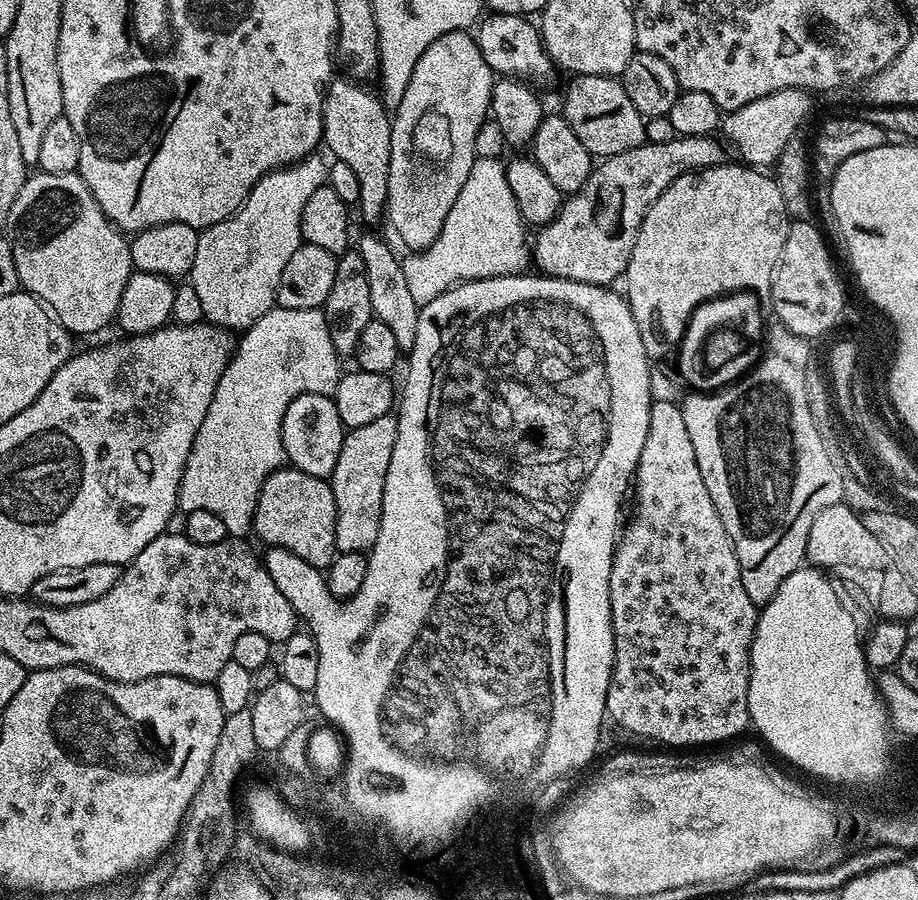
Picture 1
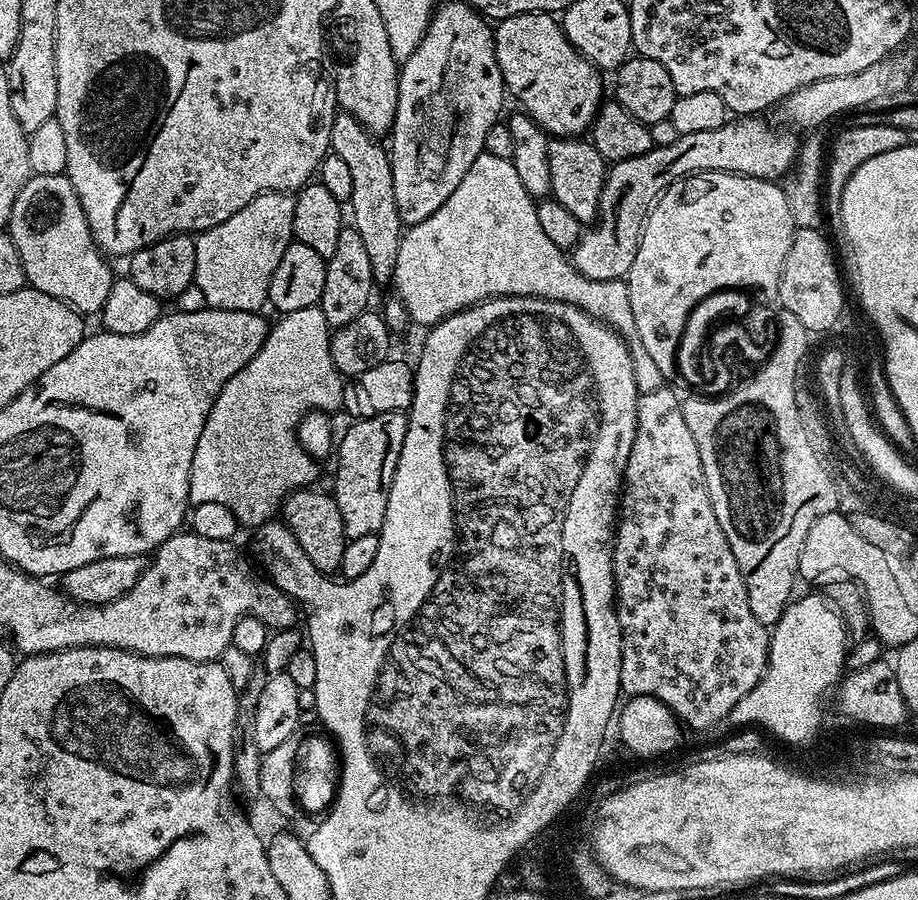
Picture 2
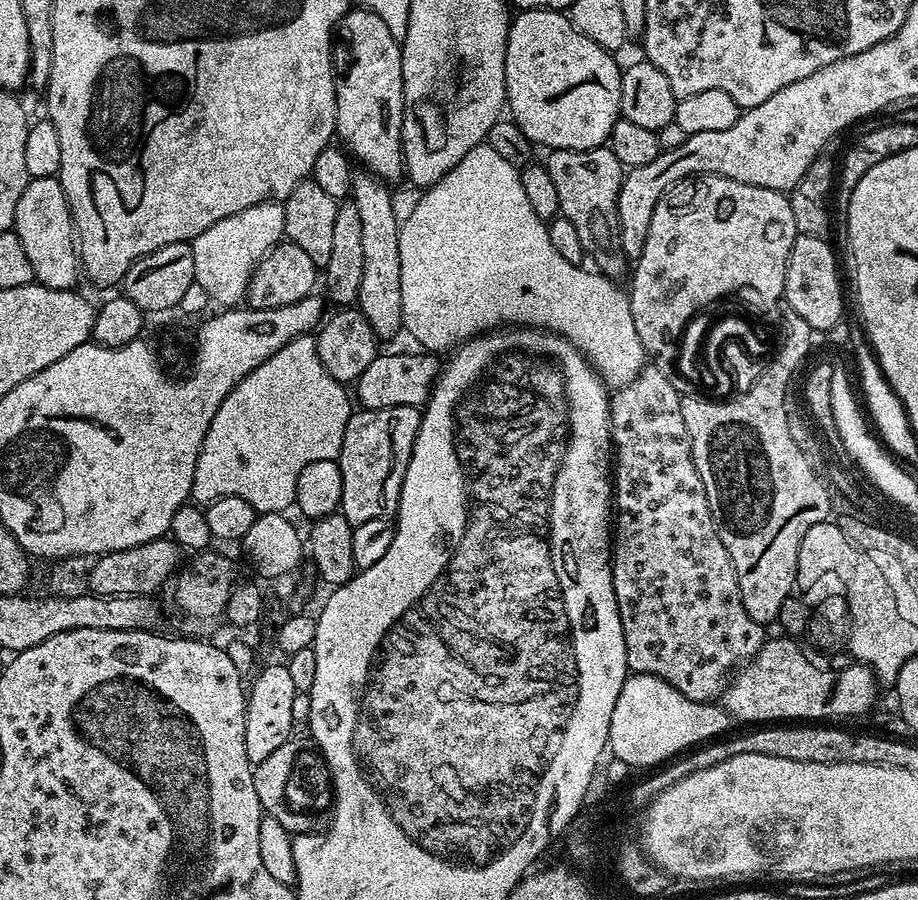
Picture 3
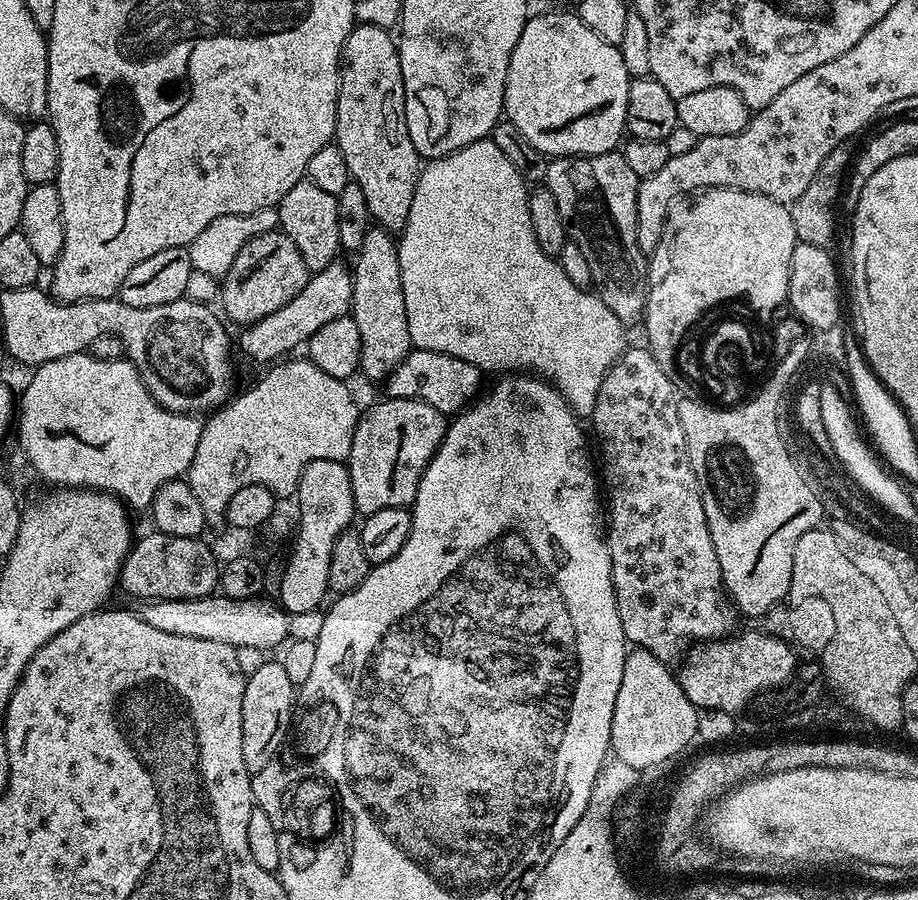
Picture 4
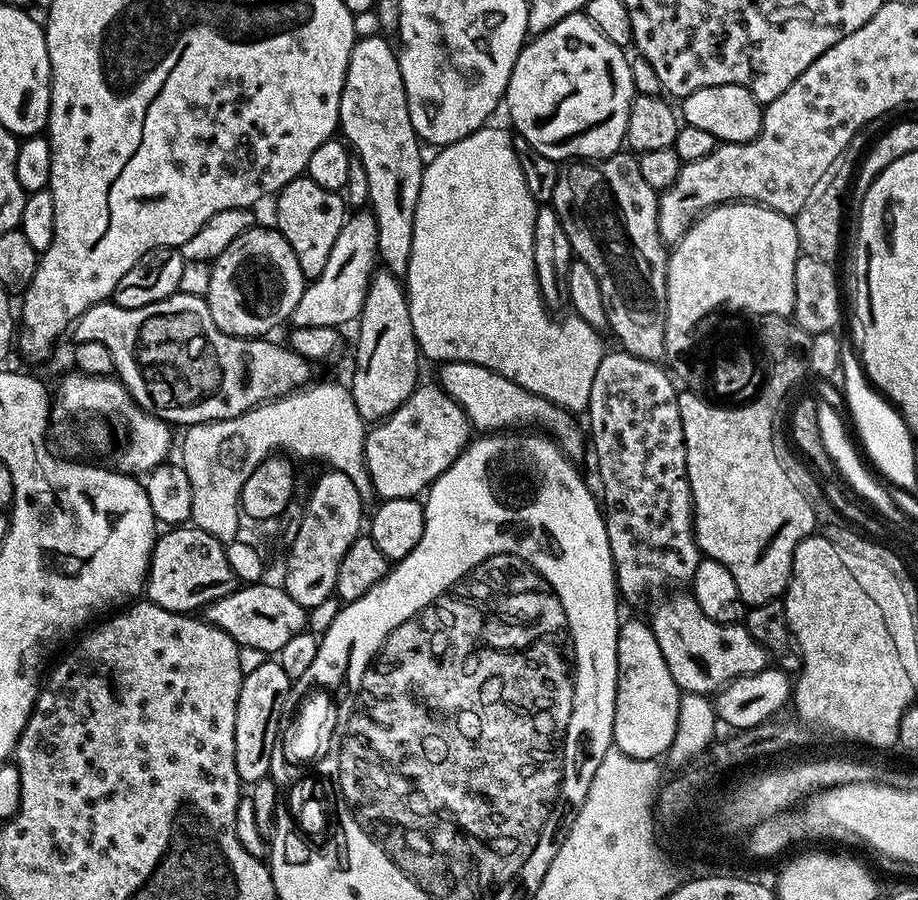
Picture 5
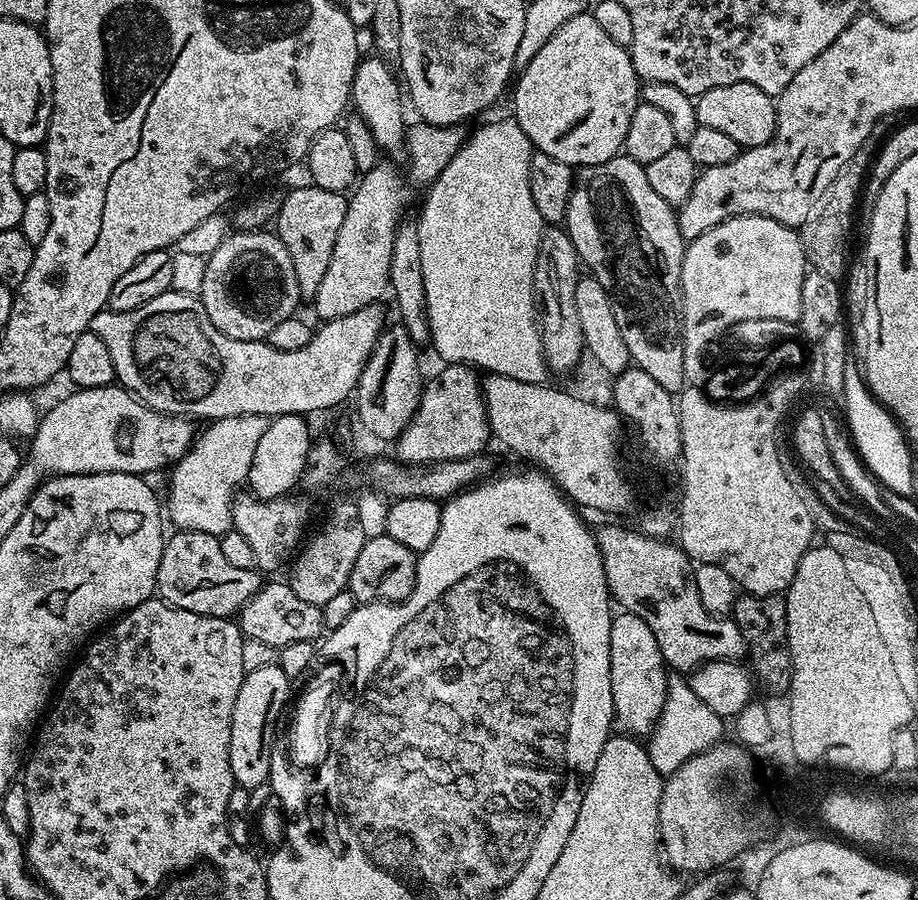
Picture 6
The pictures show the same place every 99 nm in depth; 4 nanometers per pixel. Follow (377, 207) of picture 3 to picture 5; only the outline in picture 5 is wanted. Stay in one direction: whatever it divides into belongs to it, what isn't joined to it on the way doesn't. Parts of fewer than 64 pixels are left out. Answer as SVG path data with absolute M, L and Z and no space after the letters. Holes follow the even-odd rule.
M386 270L372 273L372 281L366 290L366 302L358 317L359 324L356 365L352 368L350 391L361 418L365 422L379 422L394 414L394 410L410 398L421 379L422 357L414 338L414 326L410 326L408 298L401 277Z

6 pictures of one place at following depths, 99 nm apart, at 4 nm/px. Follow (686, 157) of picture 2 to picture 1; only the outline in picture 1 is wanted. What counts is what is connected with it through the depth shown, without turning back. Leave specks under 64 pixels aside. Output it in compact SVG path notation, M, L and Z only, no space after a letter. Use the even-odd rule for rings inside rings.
M715 135L677 136L670 142L646 142L634 150L626 150L626 154L614 154L601 159L593 167L582 190L571 193L560 207L559 214L537 231L540 233L536 236L536 245L533 243L530 248L534 264L540 267L537 269L545 276L557 276L563 280L615 285L615 280L619 281L628 270L630 254L634 250L634 242L638 238L638 230L646 218L648 207L682 174L702 168L715 168L717 164L725 163L724 148L726 152L725 141Z

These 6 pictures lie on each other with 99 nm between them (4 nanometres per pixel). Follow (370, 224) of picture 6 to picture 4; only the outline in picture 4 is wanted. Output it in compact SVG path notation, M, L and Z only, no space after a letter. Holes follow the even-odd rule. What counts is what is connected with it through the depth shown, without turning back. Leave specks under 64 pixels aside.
M337 262L326 266L326 270L311 273L306 286L302 286L300 293L290 302L286 302L286 306L274 310L274 314L266 314L266 318L258 322L247 325L241 331L244 333L240 336L240 344L238 340L239 351L241 348L250 359L267 365L277 358L295 353L292 351L299 344L300 347L307 345L310 337L318 334L318 330L322 330L326 322L334 322L334 318L349 315L352 307L352 274L347 267L343 268L342 264Z

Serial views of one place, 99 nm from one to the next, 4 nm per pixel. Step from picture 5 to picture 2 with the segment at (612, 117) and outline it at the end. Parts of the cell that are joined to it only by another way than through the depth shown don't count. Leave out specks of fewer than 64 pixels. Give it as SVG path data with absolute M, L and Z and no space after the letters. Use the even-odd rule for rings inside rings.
M527 12L499 21L494 46L507 95L513 96L549 137L580 138L591 129L605 99L603 75L569 42L563 23L553 13Z

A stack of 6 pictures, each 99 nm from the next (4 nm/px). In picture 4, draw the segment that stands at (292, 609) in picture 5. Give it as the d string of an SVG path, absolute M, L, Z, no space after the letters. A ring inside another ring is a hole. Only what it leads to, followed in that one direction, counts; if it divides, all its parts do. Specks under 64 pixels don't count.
M213 594L203 596L197 600L149 600L143 606L145 608L139 609L138 614L146 622L150 622L150 626L155 626L166 634L182 634L182 638L206 638L210 642L226 642L235 648L258 646L265 650L276 647L279 649L289 639L289 614L275 599L235 600L234 598Z

